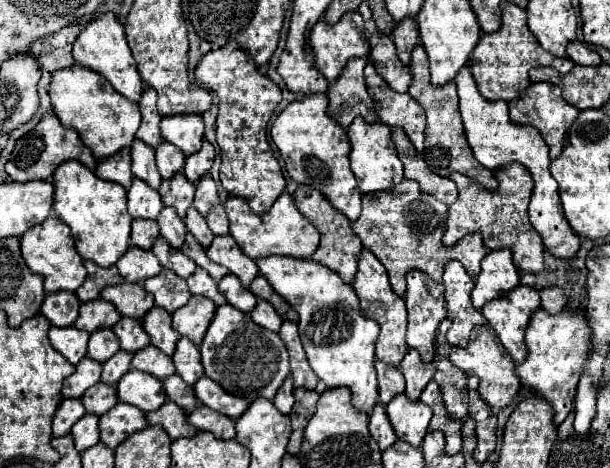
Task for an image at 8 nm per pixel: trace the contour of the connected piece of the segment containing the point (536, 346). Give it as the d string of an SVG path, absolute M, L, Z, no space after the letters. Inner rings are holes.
M539 309L531 317L525 343L529 349L527 359L515 367L515 373L531 395L547 399L555 411L553 421L559 425L573 411L577 381L581 377L581 361L585 361L585 349L589 349L589 329L585 329L585 315L569 309L549 315L545 309Z

